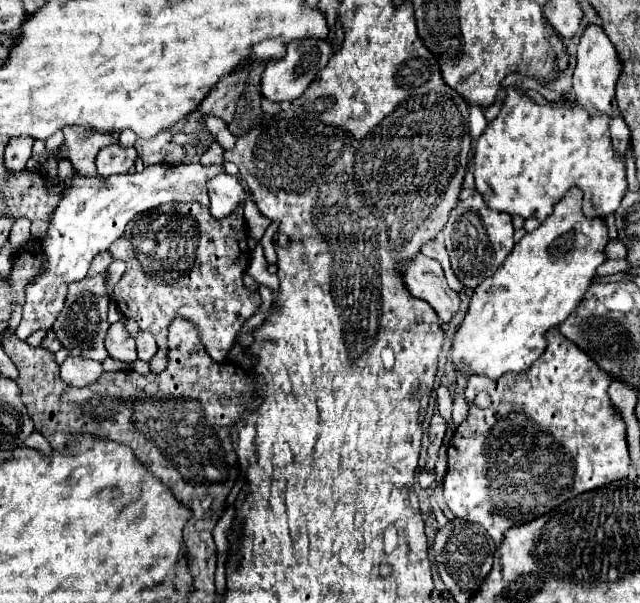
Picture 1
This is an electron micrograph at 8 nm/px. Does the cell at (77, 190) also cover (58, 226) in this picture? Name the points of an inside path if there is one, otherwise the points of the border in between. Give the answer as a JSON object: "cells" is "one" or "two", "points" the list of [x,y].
{"cells":"one","points":[[72,208]]}

